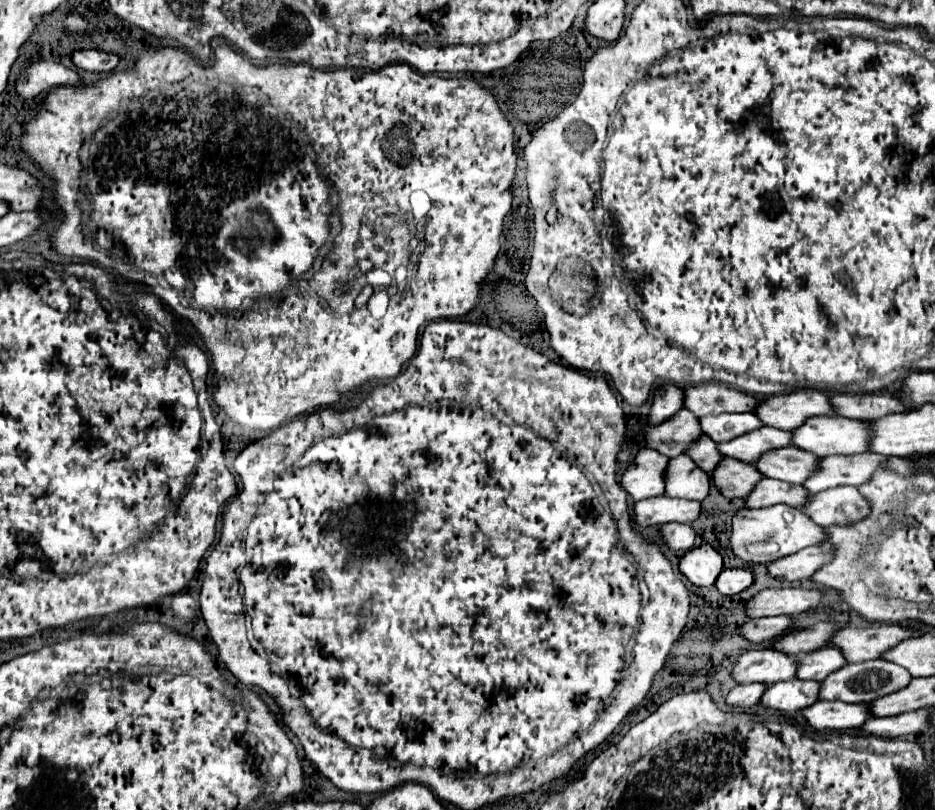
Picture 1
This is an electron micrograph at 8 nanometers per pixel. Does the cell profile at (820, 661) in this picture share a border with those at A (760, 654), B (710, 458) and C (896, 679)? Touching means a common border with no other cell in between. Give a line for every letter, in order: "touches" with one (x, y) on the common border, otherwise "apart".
A: touches (798, 667)
B: apart
C: touches (834, 672)

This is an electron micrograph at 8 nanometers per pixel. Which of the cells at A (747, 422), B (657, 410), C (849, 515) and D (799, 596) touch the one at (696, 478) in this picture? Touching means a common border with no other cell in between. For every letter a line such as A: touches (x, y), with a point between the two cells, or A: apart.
A: apart
B: apart
C: apart
D: apart

